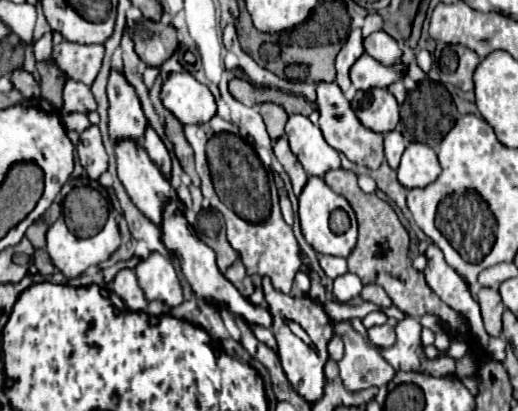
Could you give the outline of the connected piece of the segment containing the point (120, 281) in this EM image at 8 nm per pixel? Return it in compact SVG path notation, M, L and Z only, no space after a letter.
M122 269L112 281L112 291L126 303L132 311L146 311L148 301L144 297L144 291L138 287L138 279L132 269Z

